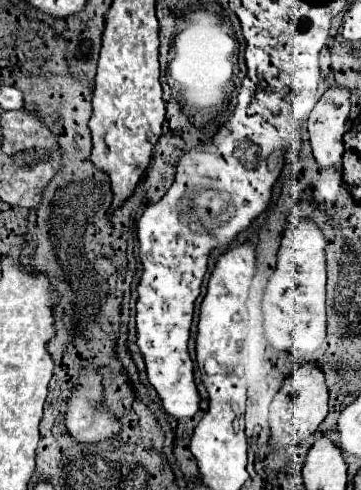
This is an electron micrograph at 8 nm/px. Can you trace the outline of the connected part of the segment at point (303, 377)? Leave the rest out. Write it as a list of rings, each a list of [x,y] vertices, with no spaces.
[[[308,362],[308,364],[298,364],[298,368],[294,370],[292,378],[288,378],[284,382],[282,392],[288,396],[288,412],[290,412],[290,420],[284,422],[282,426],[272,426],[272,440],[270,444],[278,450],[284,450],[290,444],[296,444],[308,436],[314,434],[314,430],[320,426],[320,422],[326,418],[328,414],[328,384],[324,378],[324,370],[322,366]]]

